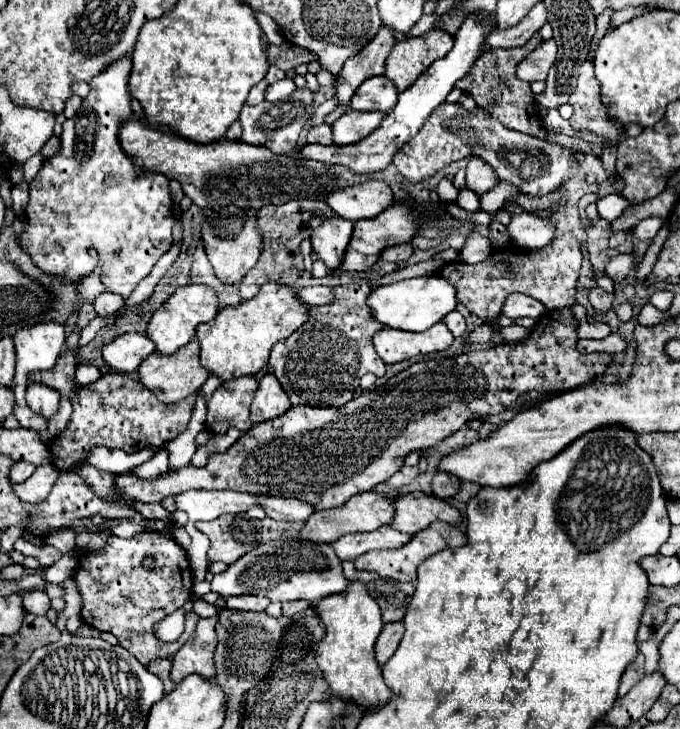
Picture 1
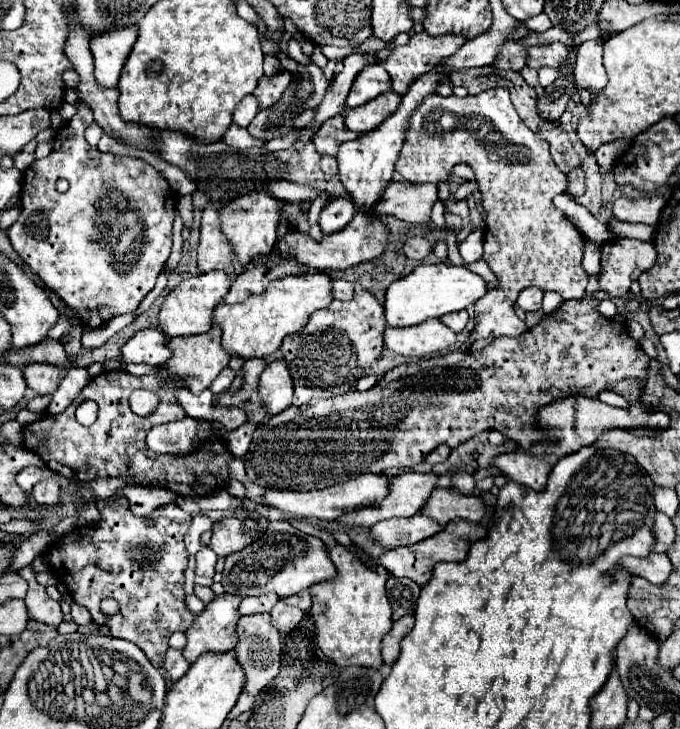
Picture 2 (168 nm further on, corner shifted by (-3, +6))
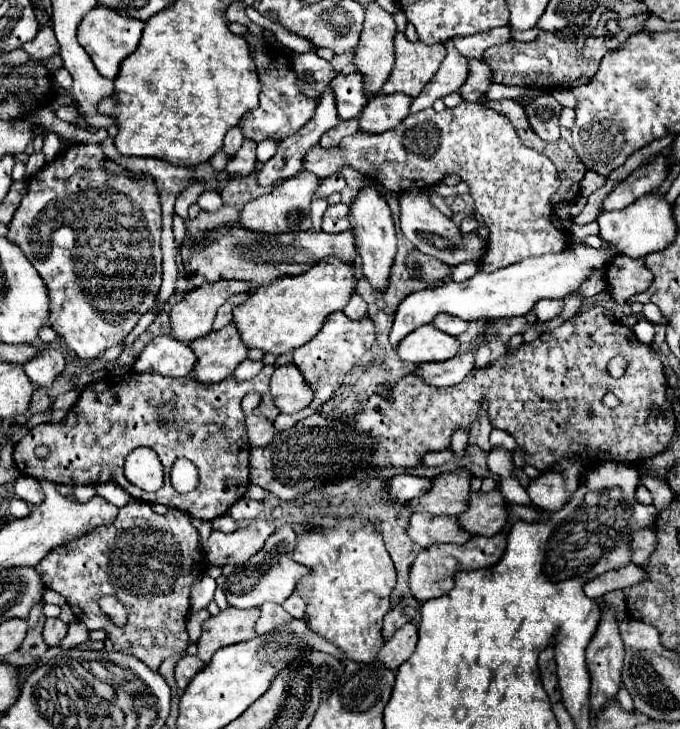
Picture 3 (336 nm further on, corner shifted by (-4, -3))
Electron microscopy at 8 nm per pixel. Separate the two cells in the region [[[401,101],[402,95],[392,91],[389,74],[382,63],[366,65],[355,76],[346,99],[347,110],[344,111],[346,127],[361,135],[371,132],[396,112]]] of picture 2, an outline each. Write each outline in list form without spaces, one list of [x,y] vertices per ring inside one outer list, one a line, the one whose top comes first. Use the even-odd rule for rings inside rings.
[[[372,63],[364,66],[355,76],[350,92],[346,99],[347,109],[355,108],[366,104],[370,100],[375,100],[376,96],[381,96],[392,90],[388,72],[382,63]]]
[[[390,90],[366,104],[347,109],[344,111],[346,127],[361,135],[371,132],[396,112],[401,101],[402,95]]]

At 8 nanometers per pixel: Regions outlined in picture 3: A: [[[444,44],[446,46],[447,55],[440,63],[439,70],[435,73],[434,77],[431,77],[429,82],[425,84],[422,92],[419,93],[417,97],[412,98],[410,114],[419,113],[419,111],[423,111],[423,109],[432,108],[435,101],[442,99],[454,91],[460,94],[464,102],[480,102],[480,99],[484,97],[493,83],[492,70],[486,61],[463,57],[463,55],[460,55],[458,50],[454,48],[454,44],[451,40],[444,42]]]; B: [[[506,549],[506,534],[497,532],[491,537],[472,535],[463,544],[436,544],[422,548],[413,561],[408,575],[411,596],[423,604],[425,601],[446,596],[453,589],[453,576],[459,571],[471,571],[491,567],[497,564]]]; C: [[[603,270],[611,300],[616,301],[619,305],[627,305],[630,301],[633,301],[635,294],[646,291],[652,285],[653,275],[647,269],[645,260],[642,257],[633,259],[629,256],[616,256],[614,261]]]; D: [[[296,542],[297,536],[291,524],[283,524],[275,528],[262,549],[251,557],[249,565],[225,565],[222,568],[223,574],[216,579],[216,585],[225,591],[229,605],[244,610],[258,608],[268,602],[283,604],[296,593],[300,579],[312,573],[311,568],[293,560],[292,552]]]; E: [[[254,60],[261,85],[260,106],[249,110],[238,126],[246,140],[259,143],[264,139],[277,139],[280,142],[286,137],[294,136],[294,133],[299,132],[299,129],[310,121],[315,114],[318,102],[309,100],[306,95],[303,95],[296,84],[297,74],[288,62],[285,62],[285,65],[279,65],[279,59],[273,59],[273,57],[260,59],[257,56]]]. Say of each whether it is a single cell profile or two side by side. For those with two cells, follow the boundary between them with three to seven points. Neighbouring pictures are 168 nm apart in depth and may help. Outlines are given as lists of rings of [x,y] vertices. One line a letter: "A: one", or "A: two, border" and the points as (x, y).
A: two, border (468, 58), (469, 75), (458, 89), (458, 92)
B: one
C: one
D: one
E: one

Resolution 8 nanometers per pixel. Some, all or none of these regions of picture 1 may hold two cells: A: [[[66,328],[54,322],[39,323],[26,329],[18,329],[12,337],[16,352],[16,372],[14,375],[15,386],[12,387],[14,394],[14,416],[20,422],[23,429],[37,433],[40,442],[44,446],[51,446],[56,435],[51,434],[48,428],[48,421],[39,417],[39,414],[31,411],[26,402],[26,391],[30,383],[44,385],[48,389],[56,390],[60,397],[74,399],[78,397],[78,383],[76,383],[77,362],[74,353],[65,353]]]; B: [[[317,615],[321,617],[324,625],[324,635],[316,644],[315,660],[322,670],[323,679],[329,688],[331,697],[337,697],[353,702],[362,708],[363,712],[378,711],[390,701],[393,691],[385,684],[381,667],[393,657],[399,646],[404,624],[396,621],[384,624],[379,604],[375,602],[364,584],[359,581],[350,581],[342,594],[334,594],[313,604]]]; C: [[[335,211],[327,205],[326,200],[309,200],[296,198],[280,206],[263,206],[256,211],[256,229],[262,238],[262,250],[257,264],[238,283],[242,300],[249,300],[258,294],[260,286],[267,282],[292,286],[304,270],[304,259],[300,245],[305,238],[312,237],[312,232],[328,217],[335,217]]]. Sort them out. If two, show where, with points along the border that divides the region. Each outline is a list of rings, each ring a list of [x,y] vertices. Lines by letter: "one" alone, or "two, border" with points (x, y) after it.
A: two, border (64, 352), (54, 363), (52, 369), (44, 372), (34, 372), (29, 377), (30, 382)
B: two, border (384, 624), (378, 633), (373, 647), (375, 660), (380, 665)
C: one

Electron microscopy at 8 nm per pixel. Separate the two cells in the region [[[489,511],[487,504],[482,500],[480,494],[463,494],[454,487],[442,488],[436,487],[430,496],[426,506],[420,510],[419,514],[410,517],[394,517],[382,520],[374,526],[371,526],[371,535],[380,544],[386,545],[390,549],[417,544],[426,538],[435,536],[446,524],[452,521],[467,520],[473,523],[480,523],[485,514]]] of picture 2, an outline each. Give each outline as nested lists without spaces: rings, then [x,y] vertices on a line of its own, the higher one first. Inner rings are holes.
[[[436,487],[420,514],[437,520],[438,524],[446,527],[449,522],[460,519],[480,523],[488,511],[487,504],[478,493],[463,494],[454,487]]]
[[[414,514],[410,517],[394,517],[382,520],[371,526],[371,535],[380,544],[390,549],[417,544],[426,538],[435,536],[443,530],[437,520],[423,514]]]

